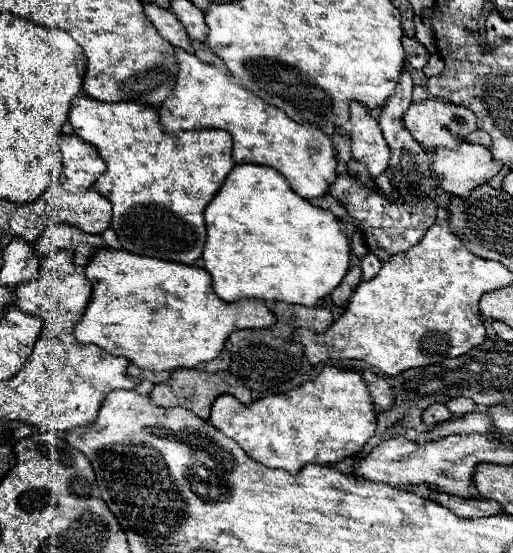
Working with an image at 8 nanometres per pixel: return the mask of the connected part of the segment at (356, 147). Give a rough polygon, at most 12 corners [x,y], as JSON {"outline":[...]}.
{"outline":[[360,103],[350,105],[350,149],[370,177],[390,161],[378,121]]}

